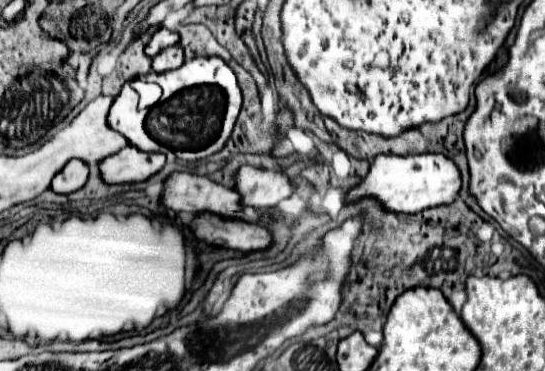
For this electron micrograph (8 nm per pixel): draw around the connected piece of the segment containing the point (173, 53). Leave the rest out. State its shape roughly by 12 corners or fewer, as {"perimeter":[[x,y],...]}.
{"perimeter":[[180,46],[162,50],[152,58],[154,72],[176,70],[184,64]]}

